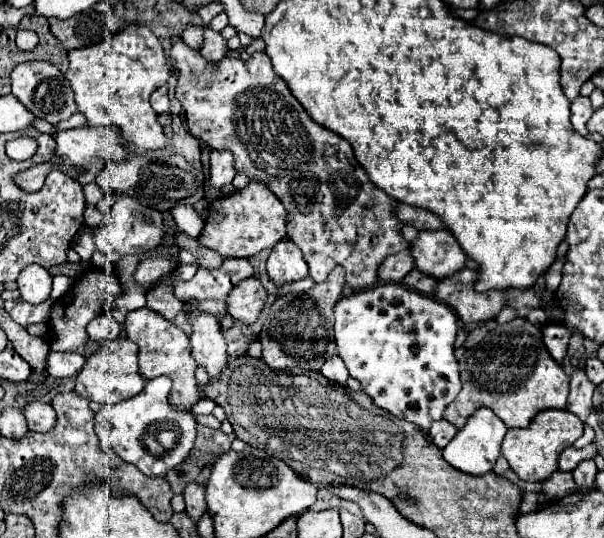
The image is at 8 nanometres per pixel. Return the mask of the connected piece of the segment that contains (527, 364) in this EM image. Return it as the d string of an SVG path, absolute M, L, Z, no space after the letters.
M519 317L505 325L491 327L479 345L467 349L459 359L459 373L463 389L443 415L443 419L457 429L461 429L479 407L489 407L507 427L523 429L539 411L565 409L569 395L569 375L549 351L545 351L541 329Z

